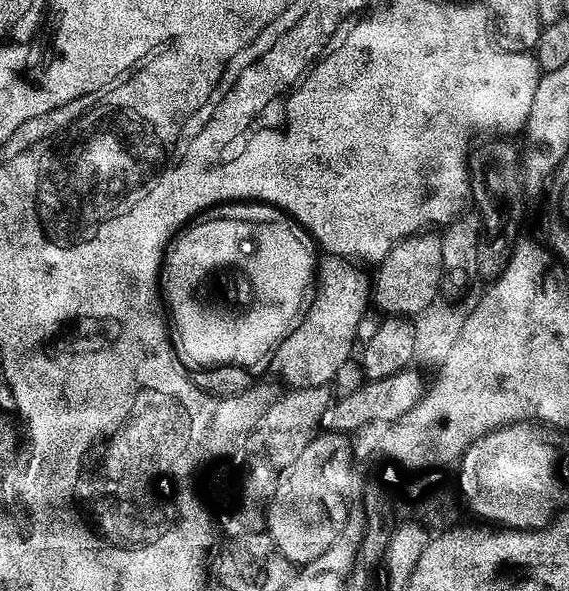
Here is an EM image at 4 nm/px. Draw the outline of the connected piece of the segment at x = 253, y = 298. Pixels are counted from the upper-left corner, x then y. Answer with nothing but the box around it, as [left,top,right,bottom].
[160,218,314,386]

